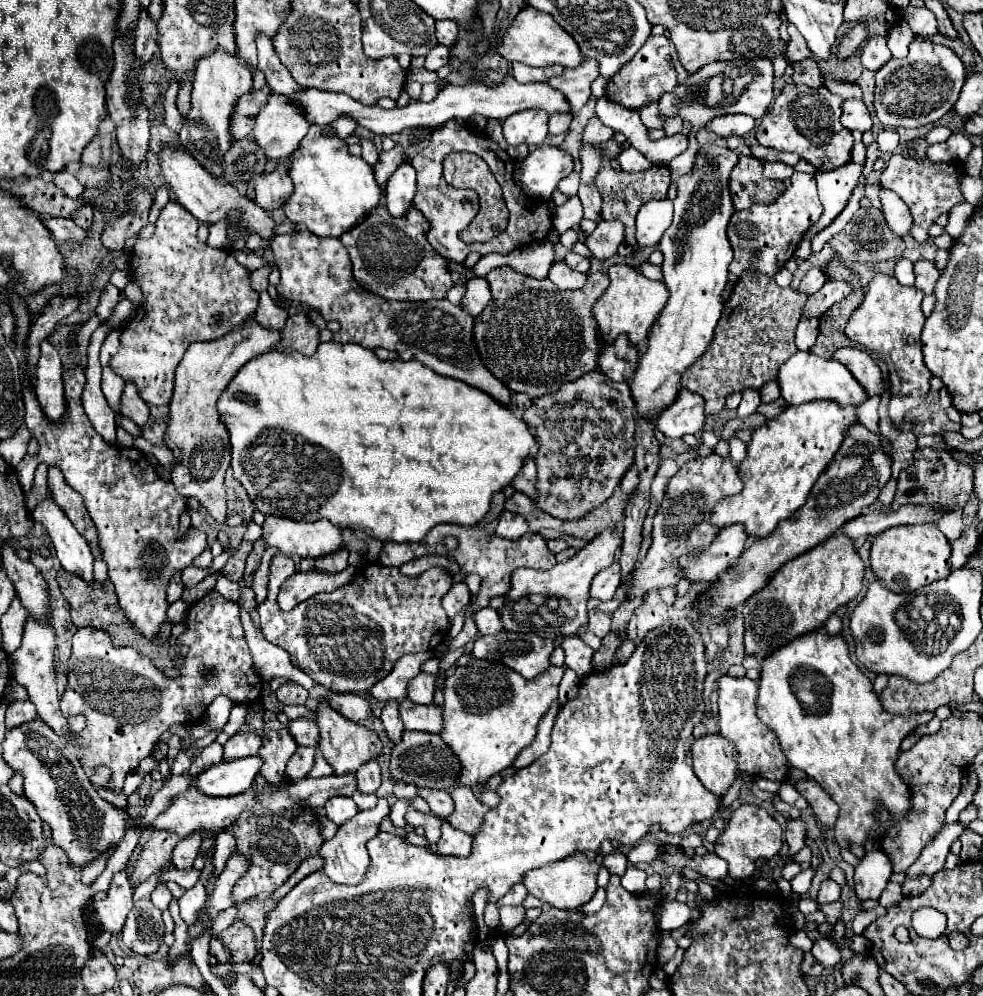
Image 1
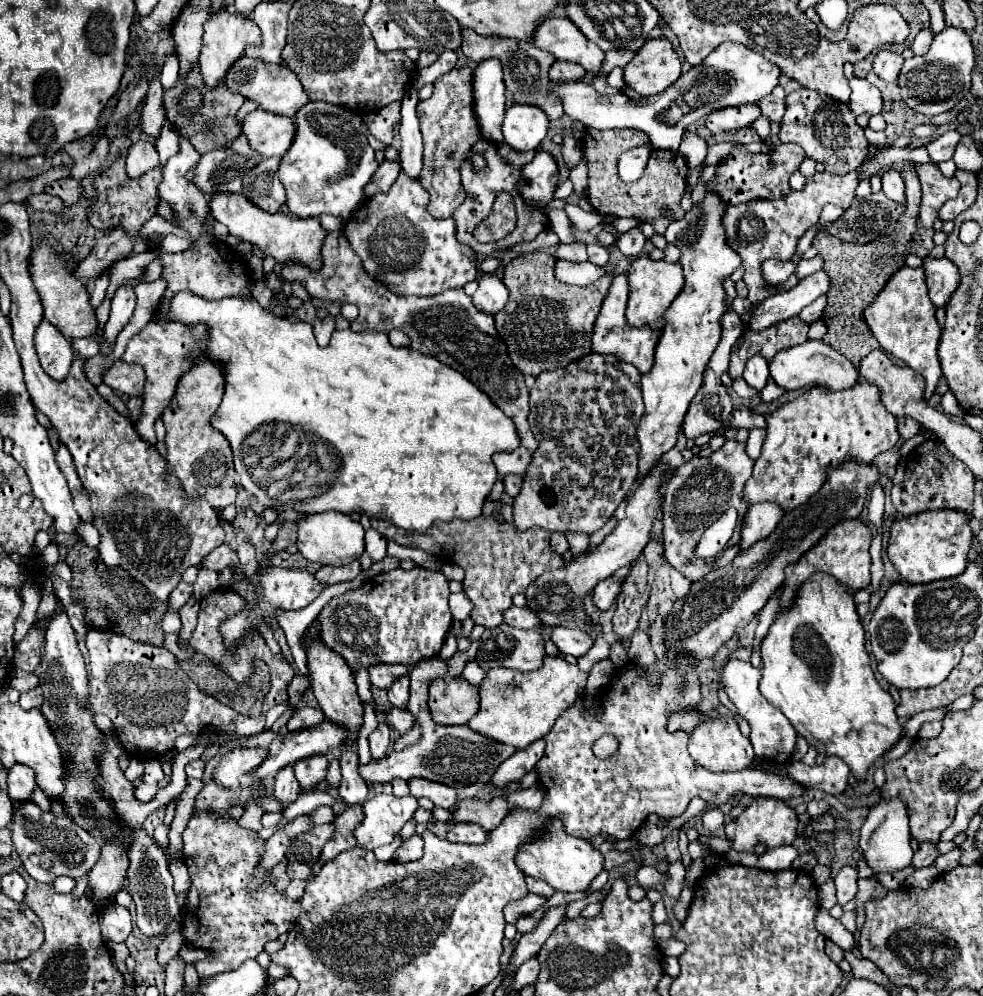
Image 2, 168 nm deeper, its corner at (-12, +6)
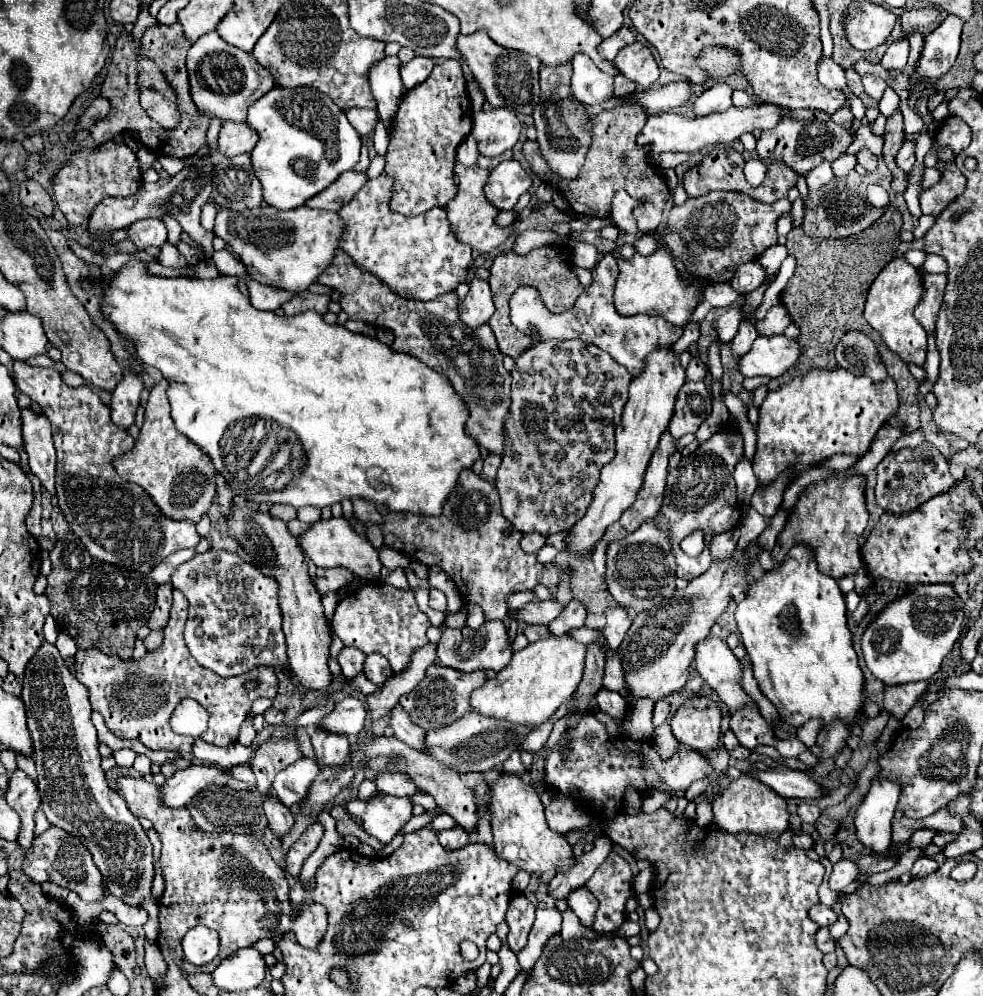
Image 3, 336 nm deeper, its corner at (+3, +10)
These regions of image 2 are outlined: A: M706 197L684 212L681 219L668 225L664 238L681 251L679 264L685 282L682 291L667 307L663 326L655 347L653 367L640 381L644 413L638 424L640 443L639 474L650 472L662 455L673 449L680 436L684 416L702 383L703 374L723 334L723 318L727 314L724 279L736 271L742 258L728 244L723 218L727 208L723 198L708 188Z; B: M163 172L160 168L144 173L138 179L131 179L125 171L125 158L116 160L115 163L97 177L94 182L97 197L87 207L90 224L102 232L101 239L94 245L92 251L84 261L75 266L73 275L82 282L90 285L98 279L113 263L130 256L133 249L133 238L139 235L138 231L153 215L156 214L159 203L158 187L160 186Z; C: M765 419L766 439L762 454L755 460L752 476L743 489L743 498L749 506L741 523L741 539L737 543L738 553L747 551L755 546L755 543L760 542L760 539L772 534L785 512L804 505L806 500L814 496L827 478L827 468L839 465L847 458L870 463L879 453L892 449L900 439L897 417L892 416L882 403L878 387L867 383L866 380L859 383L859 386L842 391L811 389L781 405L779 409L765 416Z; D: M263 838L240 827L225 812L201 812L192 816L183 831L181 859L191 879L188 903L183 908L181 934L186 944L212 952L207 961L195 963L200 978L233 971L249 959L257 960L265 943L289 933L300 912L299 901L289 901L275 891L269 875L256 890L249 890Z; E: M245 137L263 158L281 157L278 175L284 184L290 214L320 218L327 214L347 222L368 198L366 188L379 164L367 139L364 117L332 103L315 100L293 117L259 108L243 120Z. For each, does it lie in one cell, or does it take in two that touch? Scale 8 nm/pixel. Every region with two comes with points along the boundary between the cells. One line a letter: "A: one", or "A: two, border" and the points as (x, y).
A: one
B: two, border (102, 233), (114, 227), (120, 227), (132, 238)
C: two, border (749, 506), (757, 502), (769, 501), (775, 503), (784, 512)
D: one
E: two, border (294, 118), (295, 135), (283, 157)

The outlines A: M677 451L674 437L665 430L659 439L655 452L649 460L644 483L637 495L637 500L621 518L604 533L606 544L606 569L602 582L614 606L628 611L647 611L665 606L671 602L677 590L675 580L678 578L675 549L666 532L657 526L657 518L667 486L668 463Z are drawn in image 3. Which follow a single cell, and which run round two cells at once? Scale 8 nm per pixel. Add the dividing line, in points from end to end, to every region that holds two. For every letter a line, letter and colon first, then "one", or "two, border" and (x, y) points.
A: two, border (654, 519), (652, 517), (646, 518), (625, 536), (614, 539), (606, 544)

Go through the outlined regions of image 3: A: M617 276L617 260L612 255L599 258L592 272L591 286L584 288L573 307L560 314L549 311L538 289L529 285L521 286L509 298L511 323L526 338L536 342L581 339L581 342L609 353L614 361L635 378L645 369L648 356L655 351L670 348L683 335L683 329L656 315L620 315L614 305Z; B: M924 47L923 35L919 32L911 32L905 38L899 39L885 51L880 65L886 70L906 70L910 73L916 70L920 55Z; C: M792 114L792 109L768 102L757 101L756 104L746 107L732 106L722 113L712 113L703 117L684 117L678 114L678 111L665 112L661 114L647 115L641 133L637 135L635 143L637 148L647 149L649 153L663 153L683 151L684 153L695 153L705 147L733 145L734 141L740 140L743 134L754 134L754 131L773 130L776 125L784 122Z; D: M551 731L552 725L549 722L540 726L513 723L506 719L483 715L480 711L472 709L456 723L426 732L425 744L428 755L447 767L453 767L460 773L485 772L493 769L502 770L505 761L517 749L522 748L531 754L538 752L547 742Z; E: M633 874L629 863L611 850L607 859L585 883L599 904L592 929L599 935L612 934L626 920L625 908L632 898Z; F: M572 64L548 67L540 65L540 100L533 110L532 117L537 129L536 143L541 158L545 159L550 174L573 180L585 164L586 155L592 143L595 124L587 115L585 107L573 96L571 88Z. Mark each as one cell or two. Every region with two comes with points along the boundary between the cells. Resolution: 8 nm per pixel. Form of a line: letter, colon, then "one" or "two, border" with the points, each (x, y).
A: one
B: two, border (906, 37), (908, 56), (905, 66), (907, 68)
C: one
D: two, border (536, 726), (521, 744), (522, 747)
E: one
F: one

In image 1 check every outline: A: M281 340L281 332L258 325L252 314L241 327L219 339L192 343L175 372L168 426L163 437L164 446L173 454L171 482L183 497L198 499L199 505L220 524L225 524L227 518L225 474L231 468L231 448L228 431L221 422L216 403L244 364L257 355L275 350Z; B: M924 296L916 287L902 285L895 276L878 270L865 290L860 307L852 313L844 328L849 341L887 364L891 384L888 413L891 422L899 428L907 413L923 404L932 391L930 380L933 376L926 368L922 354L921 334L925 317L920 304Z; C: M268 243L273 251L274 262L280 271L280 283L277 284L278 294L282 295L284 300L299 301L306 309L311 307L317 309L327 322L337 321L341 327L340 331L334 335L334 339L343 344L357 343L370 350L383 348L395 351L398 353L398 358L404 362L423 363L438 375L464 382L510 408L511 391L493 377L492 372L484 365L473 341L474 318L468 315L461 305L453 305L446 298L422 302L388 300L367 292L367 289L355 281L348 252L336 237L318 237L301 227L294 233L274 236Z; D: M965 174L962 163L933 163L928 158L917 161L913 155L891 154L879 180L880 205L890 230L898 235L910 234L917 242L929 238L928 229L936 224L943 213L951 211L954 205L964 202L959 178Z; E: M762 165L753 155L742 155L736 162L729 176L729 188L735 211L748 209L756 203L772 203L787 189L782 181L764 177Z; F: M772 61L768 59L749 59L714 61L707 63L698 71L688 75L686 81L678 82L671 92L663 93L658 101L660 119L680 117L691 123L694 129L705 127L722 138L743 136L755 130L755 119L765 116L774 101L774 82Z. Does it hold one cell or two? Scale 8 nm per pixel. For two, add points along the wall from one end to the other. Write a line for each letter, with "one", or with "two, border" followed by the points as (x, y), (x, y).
A: one
B: one
C: one
D: two, border (881, 188), (889, 188), (895, 192), (907, 207), (911, 217), (910, 233)
E: one
F: two, border (754, 119), (748, 114), (728, 113), (715, 116), (704, 126)

